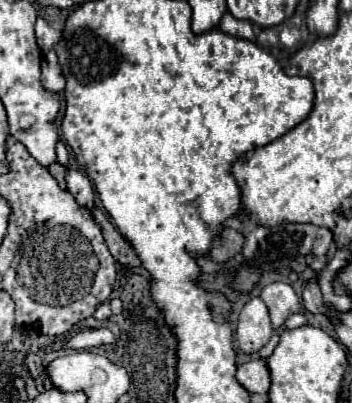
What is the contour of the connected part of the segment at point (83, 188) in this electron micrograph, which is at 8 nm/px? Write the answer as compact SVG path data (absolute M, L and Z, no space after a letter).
M72 166L66 172L66 182L68 182L68 192L76 198L76 202L84 208L94 208L94 188L92 182L88 180L86 172Z

